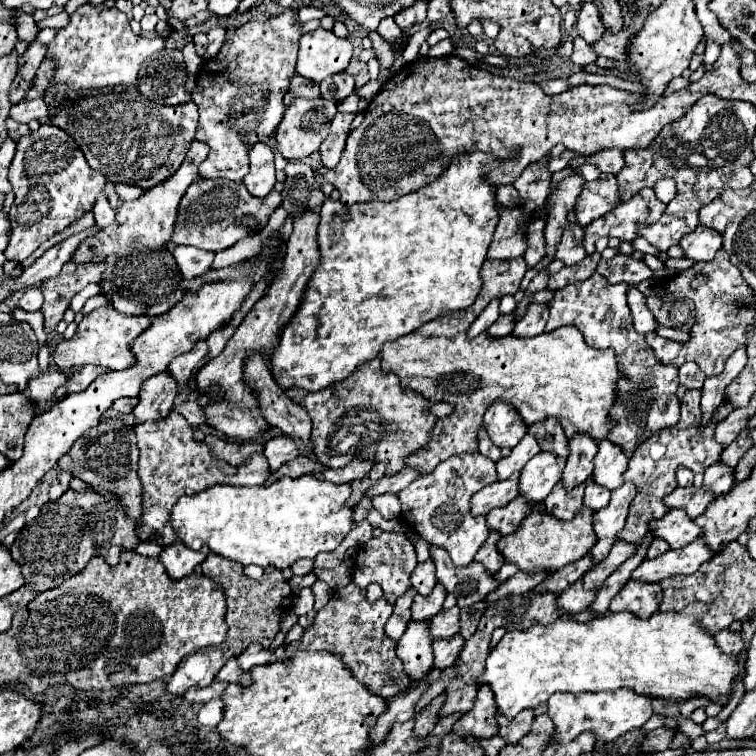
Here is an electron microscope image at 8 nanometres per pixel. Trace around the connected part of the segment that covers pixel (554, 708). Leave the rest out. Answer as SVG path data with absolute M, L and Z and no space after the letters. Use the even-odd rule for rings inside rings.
M619 689L619 691L607 691L607 693L555 693L549 697L549 717L555 723L555 735L553 745L569 743L577 735L585 731L597 733L599 741L615 741L619 735L643 727L643 723L651 717L651 699L645 695L637 695L635 691Z

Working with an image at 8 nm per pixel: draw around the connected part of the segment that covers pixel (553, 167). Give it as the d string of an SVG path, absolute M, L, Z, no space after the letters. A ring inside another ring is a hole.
M565 151L561 157L557 157L557 159L549 159L549 165L547 165L547 169L549 169L551 173L563 171L565 167L569 167L569 163L571 163L575 157L577 157L577 155L575 155L573 151Z

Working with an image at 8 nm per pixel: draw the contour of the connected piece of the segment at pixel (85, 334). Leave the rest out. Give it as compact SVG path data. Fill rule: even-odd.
M103 305L83 317L73 339L59 343L59 347L53 353L53 361L59 369L65 369L65 371L71 367L83 367L83 365L99 365L109 371L127 369L135 363L135 357L133 357L129 345L149 325L151 325L151 319L145 315L131 317L131 315L123 315L123 313L115 311L111 305Z

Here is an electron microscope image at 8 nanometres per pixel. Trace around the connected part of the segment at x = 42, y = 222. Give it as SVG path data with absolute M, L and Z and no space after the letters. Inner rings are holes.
M41 125L27 137L17 141L17 153L9 169L15 203L11 205L11 241L5 257L11 261L25 261L43 241L69 227L83 213L91 211L97 195L103 191L107 179L103 173L89 169L77 143L59 127Z

